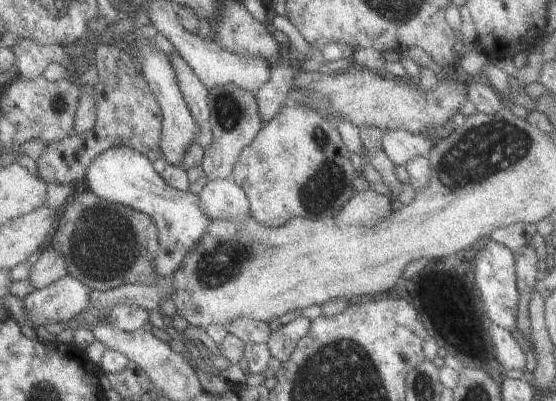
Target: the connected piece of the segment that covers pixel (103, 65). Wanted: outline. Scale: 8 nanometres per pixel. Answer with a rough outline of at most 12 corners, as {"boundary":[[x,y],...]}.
{"boundary":[[99,42],[97,119],[36,160],[47,184],[84,178],[98,154],[159,148],[162,110],[134,56]]}

